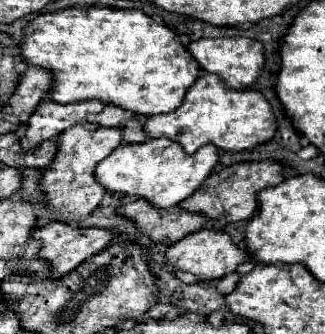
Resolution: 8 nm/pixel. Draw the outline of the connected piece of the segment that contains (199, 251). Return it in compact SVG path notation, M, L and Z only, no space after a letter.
M202 229L202 231L194 231L190 235L186 235L182 241L174 243L168 251L166 251L166 261L174 271L190 271L194 273L200 281L210 281L210 279L220 279L228 273L232 273L240 263L246 263L252 259L252 253L248 253L246 249L240 249L232 237L224 231L216 231L216 229Z

